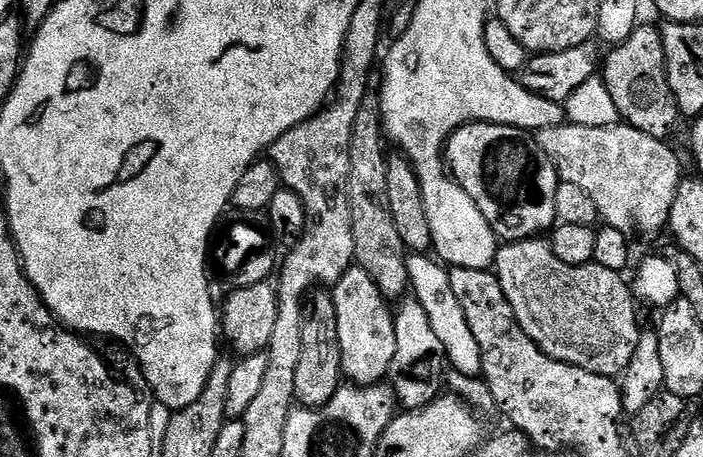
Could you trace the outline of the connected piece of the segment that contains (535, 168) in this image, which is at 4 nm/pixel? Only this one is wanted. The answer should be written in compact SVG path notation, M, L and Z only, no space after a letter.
M464 124L448 140L446 167L462 190L474 198L474 206L482 210L486 222L490 222L501 241L531 240L544 234L544 231L547 233L557 223L558 186L562 181L554 162L546 150L542 150L539 139L524 129L505 124Z

